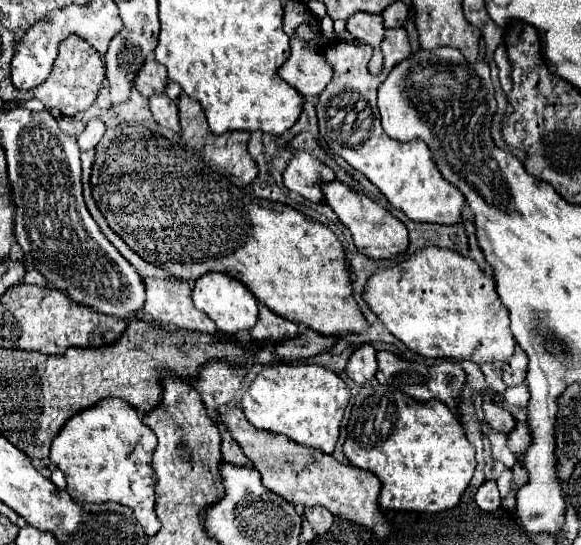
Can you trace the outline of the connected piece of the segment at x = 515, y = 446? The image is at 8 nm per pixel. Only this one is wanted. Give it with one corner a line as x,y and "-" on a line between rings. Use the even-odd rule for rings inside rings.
517,424
515,430
507,436
507,446
513,454
525,452
525,446
529,446
529,432
525,424

